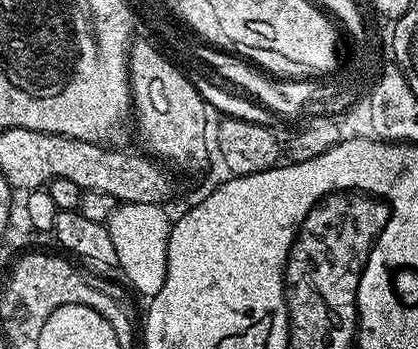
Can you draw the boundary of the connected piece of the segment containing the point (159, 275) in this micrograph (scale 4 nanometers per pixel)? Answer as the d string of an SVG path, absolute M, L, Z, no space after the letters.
M127 202L118 205L109 215L107 225L111 240L115 243L115 252L119 252L121 274L141 294L152 296L163 288L167 272L167 240L171 218L164 214L160 205L148 206Z

